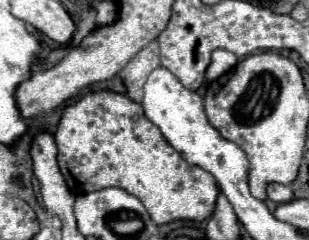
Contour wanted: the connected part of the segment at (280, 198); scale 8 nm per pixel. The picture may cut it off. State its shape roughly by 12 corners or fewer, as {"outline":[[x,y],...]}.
{"outline":[[270,185],[268,199],[288,203],[292,189],[288,185]]}

